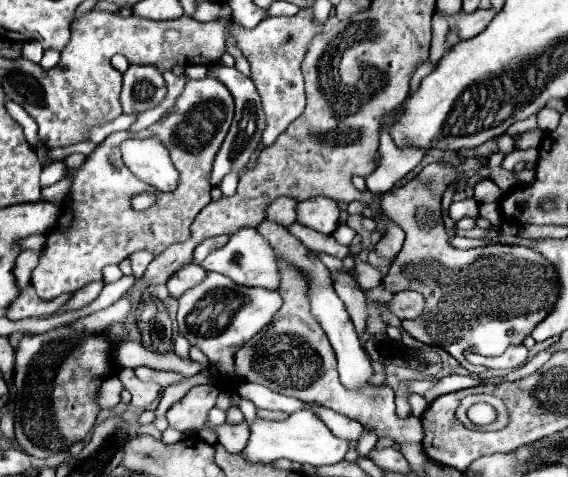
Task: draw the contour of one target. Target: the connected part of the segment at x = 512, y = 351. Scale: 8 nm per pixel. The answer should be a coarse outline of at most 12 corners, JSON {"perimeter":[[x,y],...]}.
{"perimeter":[[509,346],[501,356],[465,352],[471,364],[513,370],[528,359],[528,349]]}

